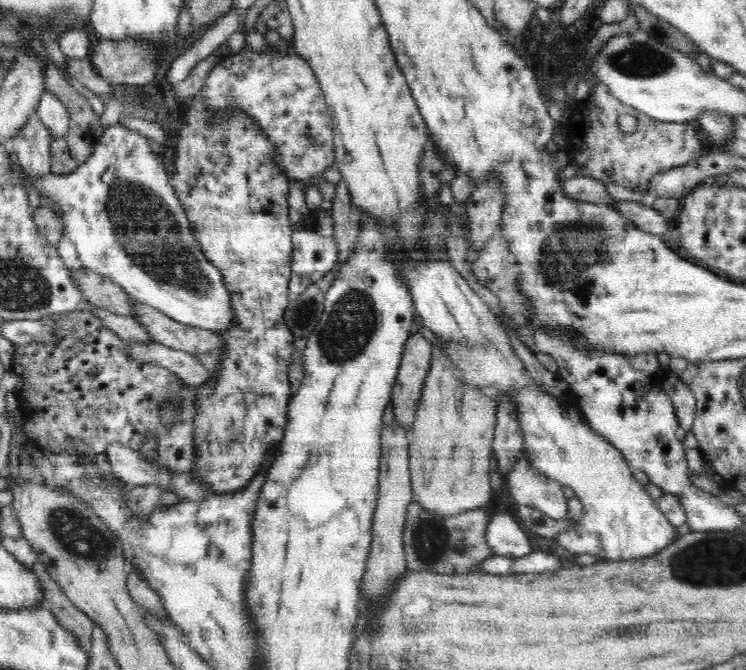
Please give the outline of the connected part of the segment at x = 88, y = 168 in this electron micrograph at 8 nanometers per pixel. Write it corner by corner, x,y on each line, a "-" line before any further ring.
108,125
108,128
104,129
103,135
100,137
94,152
81,164
74,172
66,174
48,174
47,176
40,176
40,178
31,178
27,176
33,182
35,188
42,197
50,197
54,201
54,205
58,207
58,211
62,213
62,221
65,223
67,238
75,244
77,254
80,261
85,266
86,270
96,272
98,274
108,276
112,278
115,284
118,284
132,299
142,301
144,304
148,304
154,307
156,310
162,312
166,316
176,320
180,324
187,324
188,326
208,329
215,333
226,332
232,322
234,322
234,311
232,311
231,293
228,291
225,284
222,272
216,266
212,265
212,262
207,260
204,252
201,250
194,234
186,211
174,191
174,187
169,183
169,176
166,173
164,164
161,159
158,159
150,148
148,138
140,134
139,131
131,130
125,127
125,125

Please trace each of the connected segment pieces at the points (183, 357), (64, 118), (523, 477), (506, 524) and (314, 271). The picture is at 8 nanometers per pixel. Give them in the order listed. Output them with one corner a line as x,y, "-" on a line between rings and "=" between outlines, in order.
155,341
150,344
128,344
128,351
133,358
147,364
162,366
197,388
204,386
204,382
208,382
210,376
215,374
206,370
194,355
174,350
=
44,91
35,114
45,124
52,139
62,138
69,129
68,109
58,100
56,94
=
523,453
503,480
507,481
511,497
519,506
536,508
554,520
570,519
563,484
553,477
536,472
=
496,514
488,528
488,542
493,554
518,558
532,552
532,544
520,524
508,514
=
307,225
301,232
296,231
292,236
294,248
292,272
311,278
316,284
324,274
334,270
338,264
338,244
334,243
336,237
316,235
314,228

